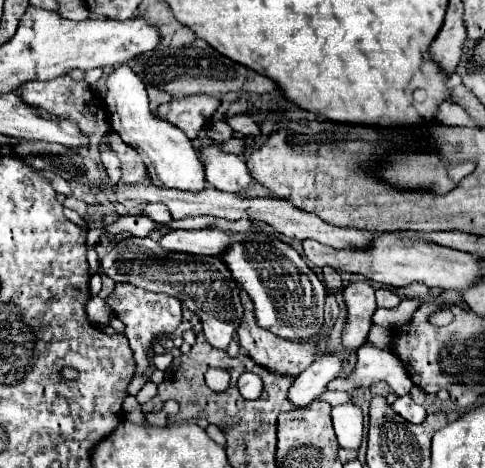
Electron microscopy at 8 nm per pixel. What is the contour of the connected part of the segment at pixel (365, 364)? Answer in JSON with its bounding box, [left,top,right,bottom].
[328,343,414,397]

